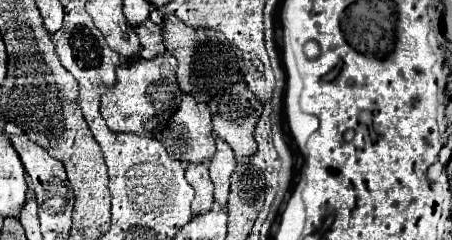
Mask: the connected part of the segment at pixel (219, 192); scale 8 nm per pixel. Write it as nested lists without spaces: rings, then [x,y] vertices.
[[[215,138],[215,146],[217,146],[217,152],[209,162],[209,172],[215,184],[215,202],[221,208],[225,208],[227,196],[229,196],[229,178],[235,170],[235,156],[233,156],[233,150],[219,138]]]

